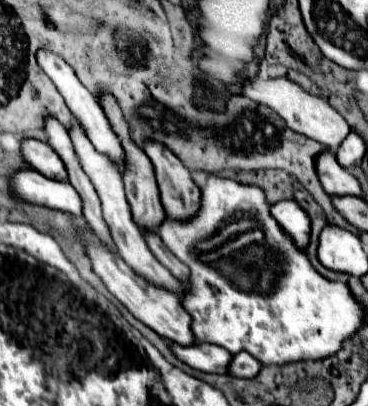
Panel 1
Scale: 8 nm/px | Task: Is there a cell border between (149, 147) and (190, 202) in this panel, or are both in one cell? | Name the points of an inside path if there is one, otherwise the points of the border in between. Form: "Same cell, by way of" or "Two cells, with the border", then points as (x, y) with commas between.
Same cell, by way of (185, 192)

